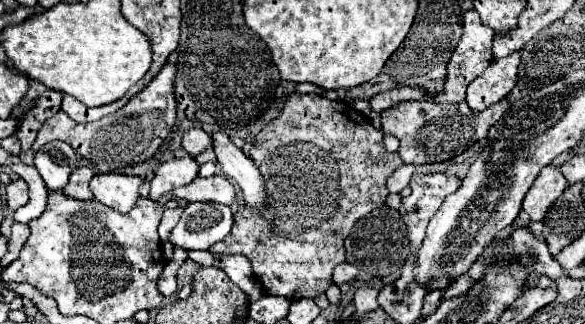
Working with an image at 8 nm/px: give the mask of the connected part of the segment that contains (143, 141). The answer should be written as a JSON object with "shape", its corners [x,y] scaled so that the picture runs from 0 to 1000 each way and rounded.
{"shape":[[[284,198],[274,228],[239,284],[232,290],[215,327],[209,327],[202,346],[185,352],[164,377],[133,383],[106,340],[96,346],[89,364],[82,364],[65,426],[55,444],[55,463],[68,463],[85,432],[106,432],[116,438],[164,531],[198,531],[215,512],[239,506],[263,481],[263,469],[274,457],[274,444],[287,426],[297,377],[301,377],[301,309],[297,309],[297,228],[301,198]]]}

